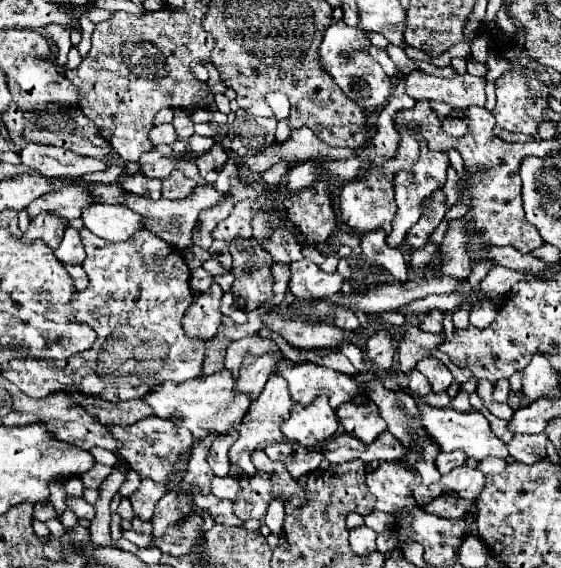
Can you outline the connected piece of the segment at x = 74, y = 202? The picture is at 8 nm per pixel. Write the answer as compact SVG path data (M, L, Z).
M69 183L59 191L53 191L51 195L43 195L43 199L35 199L27 207L27 211L29 211L29 217L35 217L41 211L51 211L69 221L69 219L81 217L83 207L89 207L89 205L95 205L91 191L87 191L87 187Z

